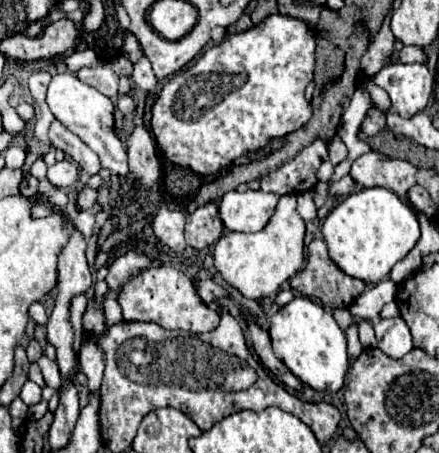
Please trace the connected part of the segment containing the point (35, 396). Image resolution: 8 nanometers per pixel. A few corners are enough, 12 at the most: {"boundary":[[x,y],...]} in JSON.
{"boundary":[[27,382],[21,400],[27,406],[41,402],[41,388]]}

